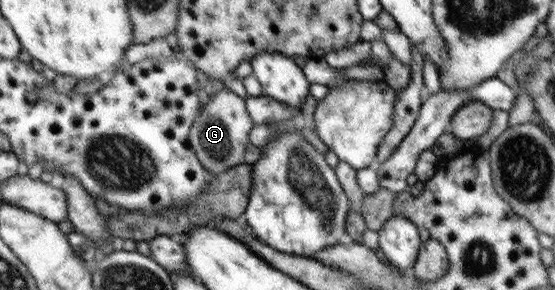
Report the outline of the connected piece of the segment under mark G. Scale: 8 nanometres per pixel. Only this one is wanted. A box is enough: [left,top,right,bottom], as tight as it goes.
[189,87,253,174]

